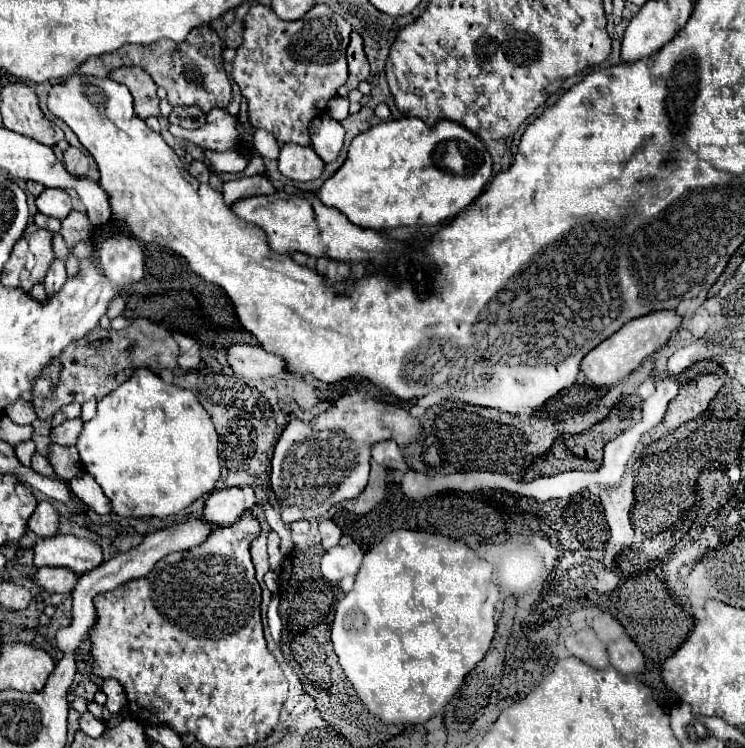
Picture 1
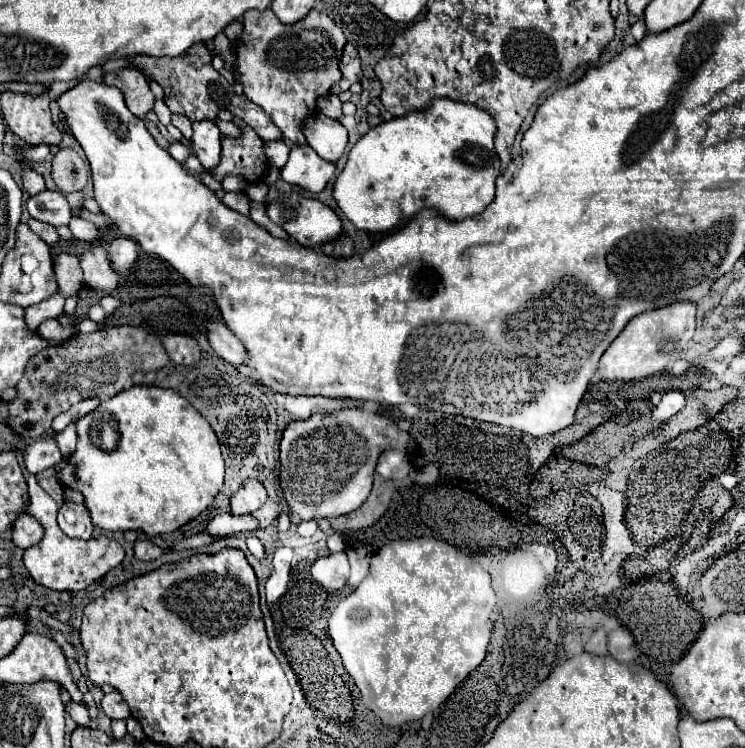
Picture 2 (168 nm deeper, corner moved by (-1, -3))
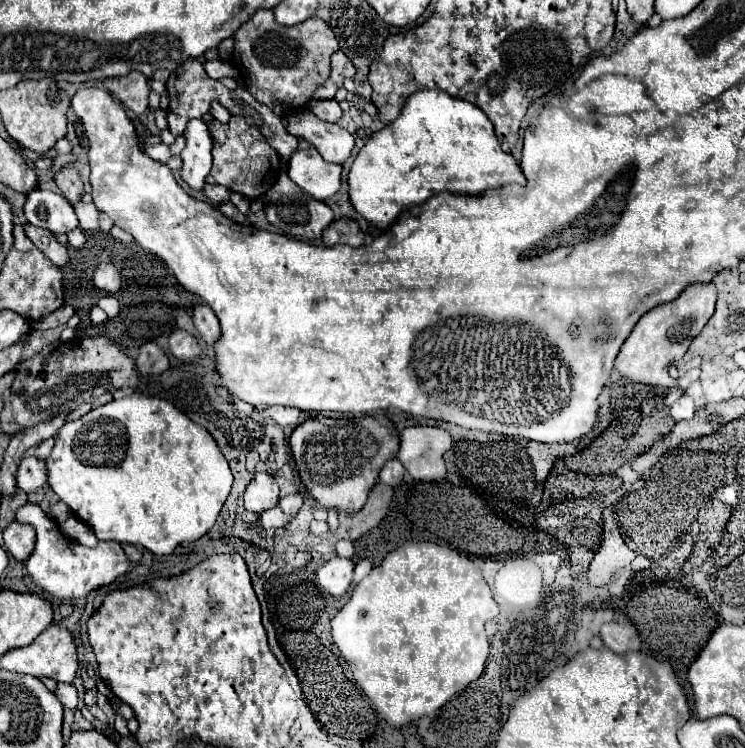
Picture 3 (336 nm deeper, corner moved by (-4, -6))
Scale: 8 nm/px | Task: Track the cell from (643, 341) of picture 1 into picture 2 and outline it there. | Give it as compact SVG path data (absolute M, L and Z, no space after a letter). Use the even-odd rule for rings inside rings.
M683 300L635 316L631 324L627 324L627 328L623 328L623 332L605 350L599 362L601 376L605 380L641 380L665 370L665 366L677 360L679 352L693 338L695 314L697 304Z

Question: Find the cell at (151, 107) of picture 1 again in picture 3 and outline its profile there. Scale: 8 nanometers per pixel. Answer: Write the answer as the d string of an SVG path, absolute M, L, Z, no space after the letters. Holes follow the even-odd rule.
M130 71L128 75L124 75L120 79L104 79L102 83L120 103L124 103L134 113L148 111L150 89L148 89L148 81L146 81L144 73Z

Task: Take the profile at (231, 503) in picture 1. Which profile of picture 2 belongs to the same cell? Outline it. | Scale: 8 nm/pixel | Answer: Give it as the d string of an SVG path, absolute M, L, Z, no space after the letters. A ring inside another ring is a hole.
M251 478L245 480L243 486L231 496L231 514L241 516L241 514L253 514L255 510L259 510L267 500L267 492L265 486Z

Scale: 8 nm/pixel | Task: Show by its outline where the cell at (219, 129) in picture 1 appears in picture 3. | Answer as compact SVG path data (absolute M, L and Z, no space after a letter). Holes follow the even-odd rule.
M194 119L190 127L184 131L186 135L186 147L182 151L182 179L192 189L202 189L206 183L206 177L212 169L212 135L208 125L202 119Z

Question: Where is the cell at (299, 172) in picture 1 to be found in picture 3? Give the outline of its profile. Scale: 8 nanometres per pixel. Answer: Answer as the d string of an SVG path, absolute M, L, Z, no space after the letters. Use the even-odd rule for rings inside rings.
M298 149L288 163L288 177L318 201L332 197L340 189L342 167L326 163L318 151Z

